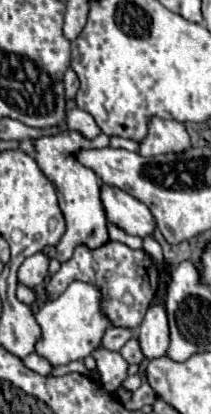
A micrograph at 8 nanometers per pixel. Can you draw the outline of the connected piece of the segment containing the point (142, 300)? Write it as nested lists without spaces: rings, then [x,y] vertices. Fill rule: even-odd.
[[[108,240],[106,244],[102,244],[98,248],[88,248],[86,244],[76,246],[72,258],[66,260],[60,266],[60,270],[46,284],[46,294],[48,294],[48,300],[54,300],[74,280],[82,280],[86,284],[98,286],[98,290],[102,294],[102,314],[106,314],[110,324],[118,326],[118,328],[136,330],[140,326],[150,302],[154,300],[154,296],[158,292],[158,278],[160,278],[158,266],[152,262],[152,258],[142,248],[132,250],[122,242]],[[150,284],[152,284],[152,292],[150,292]]]

